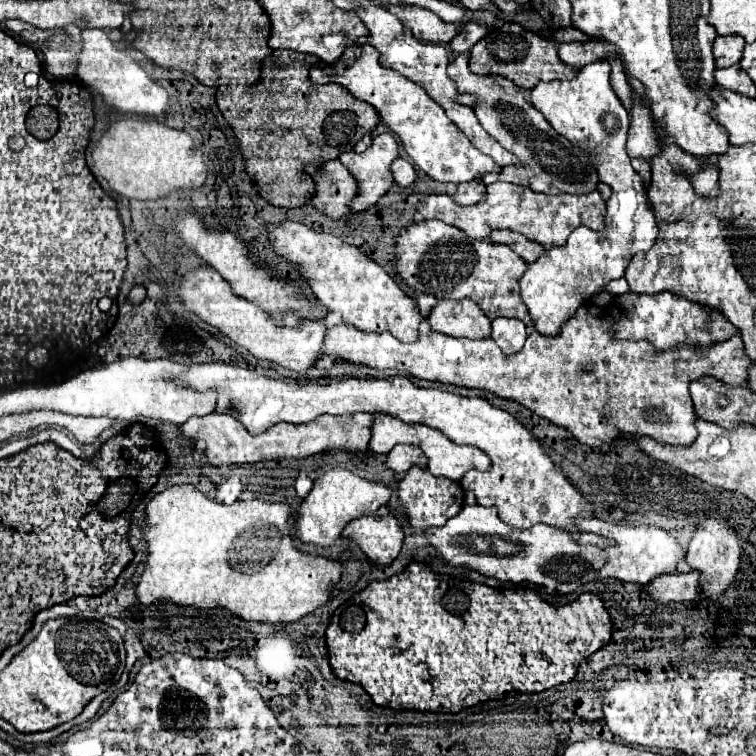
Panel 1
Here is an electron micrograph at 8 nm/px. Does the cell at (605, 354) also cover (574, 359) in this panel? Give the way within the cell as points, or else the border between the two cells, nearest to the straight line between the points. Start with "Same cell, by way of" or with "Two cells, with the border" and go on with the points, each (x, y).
Same cell, by way of (590, 354)

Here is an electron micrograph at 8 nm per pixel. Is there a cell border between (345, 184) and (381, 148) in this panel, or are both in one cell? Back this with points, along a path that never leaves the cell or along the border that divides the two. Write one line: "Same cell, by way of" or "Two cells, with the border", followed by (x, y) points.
Two cells, with the border (339, 159), (348, 169), (348, 172), (356, 179), (358, 185), (356, 197), (349, 203), (349, 207), (354, 215)

